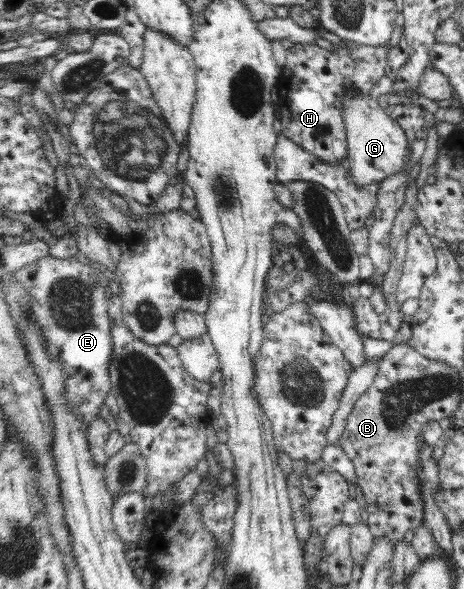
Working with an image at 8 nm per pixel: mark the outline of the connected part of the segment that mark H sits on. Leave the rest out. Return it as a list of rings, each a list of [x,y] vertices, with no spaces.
[[[348,43],[348,48],[338,48],[336,52],[329,52],[317,44],[293,44],[286,49],[286,64],[281,67],[281,81],[278,82],[278,113],[281,121],[281,133],[299,145],[305,152],[313,154],[325,162],[345,163],[347,157],[347,141],[344,123],[341,117],[341,102],[347,90],[357,88],[369,94],[369,90],[384,75],[386,55],[385,45],[371,47],[355,43]]]

